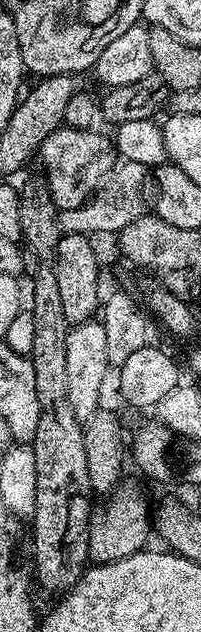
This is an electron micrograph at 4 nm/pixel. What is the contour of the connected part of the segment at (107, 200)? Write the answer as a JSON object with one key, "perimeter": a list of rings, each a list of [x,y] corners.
{"perimeter":[[[123,160],[107,172],[98,190],[79,207],[64,209],[59,216],[60,229],[70,235],[117,234],[129,222],[146,215],[143,186],[149,178],[149,168],[139,162]]]}

